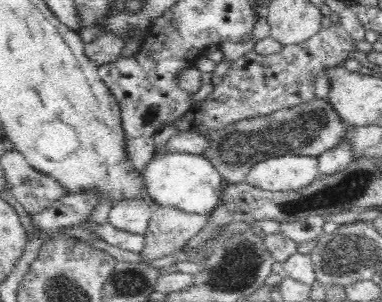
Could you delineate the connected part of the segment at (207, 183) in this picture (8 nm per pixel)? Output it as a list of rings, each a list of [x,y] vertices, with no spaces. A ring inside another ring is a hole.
[[[160,153],[142,169],[144,183],[149,196],[157,207],[176,208],[188,214],[210,216],[221,202],[224,182],[214,165],[202,155],[182,153]]]

